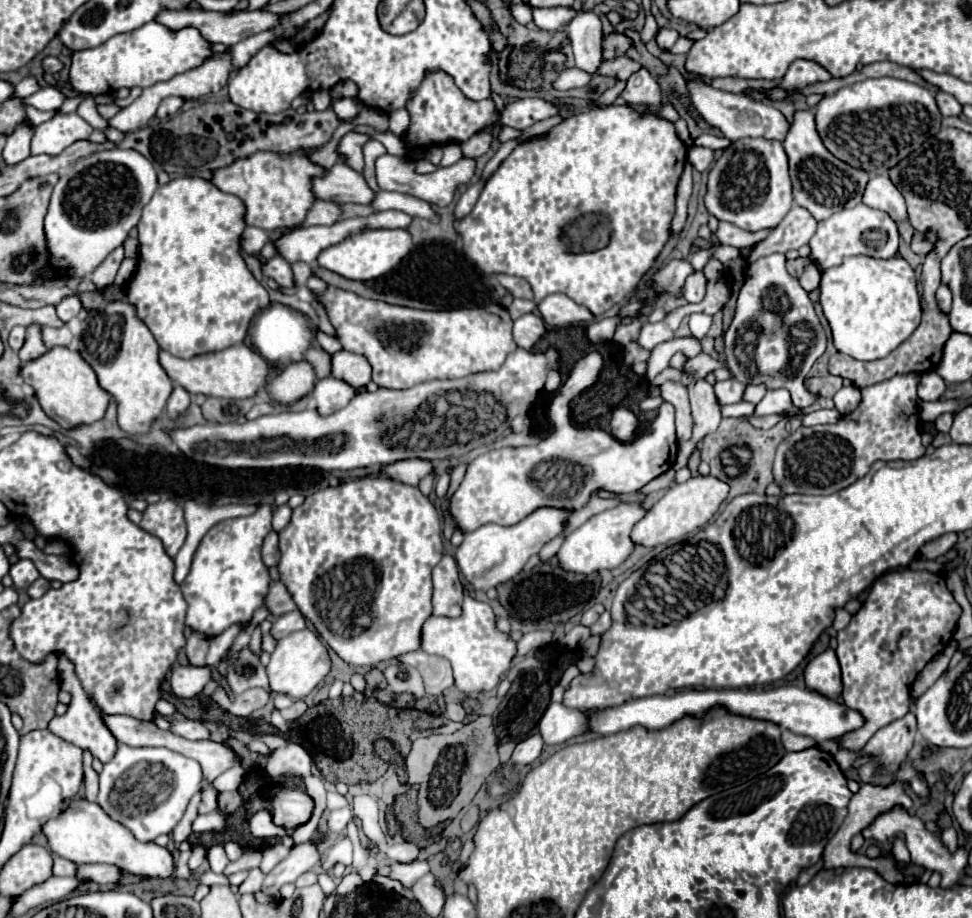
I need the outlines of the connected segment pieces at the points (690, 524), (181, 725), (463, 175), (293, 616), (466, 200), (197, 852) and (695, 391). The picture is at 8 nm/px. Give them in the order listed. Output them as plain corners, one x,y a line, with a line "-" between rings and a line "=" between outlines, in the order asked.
698,475
684,483
678,483
678,485
670,487
668,493
648,509
646,517
634,525
630,537
638,545
656,547
656,545
668,543
672,539
684,537
688,533
694,533
714,517
714,513
718,511
722,501
728,497
728,491
730,491
730,485
718,477
712,477
712,475
706,475
706,477
=
190,719
172,721
172,733
180,735
180,737
184,737
184,739
190,739
190,741
210,739
210,731
206,729
206,725
200,723
200,721
190,721
=
380,155
376,159
376,179
378,179
378,185
380,189
386,189
386,191
400,191
400,193
408,193
408,195
414,195
418,199
424,199
432,205
438,205
438,207
446,207
452,197
454,197
454,191
468,183
474,175
474,169
476,169
476,161
474,159
460,159
456,165
452,167
444,167
444,169
438,169
434,173
426,173
426,175
420,175
416,171
416,163
406,159
406,157
394,157
394,155
=
292,611
292,613
286,613
286,615
280,615
274,623
272,623
272,629
270,629
270,635
278,641
294,631
300,631
306,627
306,619
302,617
300,611
=
478,181
476,185
468,187
468,189
460,195
458,205
456,205
456,211
454,211
456,219
462,219
462,217
466,217
466,215
472,211
472,207
476,205
476,199
478,199
478,195
480,195
482,187
484,187
484,183
482,183
482,181
=
194,847
192,849
192,857
190,857
190,861
188,861
188,867
190,867
190,871
196,871
202,863
204,863
204,859
206,859
206,849
204,847
=
692,379
688,383
688,395
690,395
690,407
694,419
692,437
700,439
714,433
718,429
722,413
716,395
712,391
712,385
706,379

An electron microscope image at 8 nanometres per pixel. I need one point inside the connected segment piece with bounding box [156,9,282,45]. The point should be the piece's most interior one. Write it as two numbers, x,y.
228,28

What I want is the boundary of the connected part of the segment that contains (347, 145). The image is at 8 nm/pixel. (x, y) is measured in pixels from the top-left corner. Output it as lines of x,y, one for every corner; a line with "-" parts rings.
350,131
342,137
338,145
338,153
346,155
346,165
350,165
356,171
362,171
362,145
370,141
370,135

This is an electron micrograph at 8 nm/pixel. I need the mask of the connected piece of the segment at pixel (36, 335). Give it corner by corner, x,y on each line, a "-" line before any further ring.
28,325
26,327
26,341
24,341
22,349
18,351
18,357
22,361
30,361
30,359
36,359
36,357
44,355
46,351
48,351
48,347
44,345
42,329
38,325

